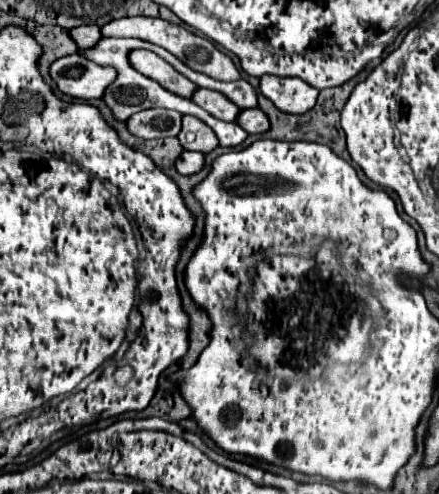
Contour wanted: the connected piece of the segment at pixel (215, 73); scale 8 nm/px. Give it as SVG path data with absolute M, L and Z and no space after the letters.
M123 17L123 19L115 19L115 21L107 23L107 25L103 25L101 31L103 31L103 37L137 37L137 39L161 45L169 53L175 53L175 57L179 61L187 63L187 67L191 67L193 71L211 75L213 79L219 79L219 81L235 81L235 79L239 79L239 71L233 65L233 61L225 53L221 53L209 39L199 37L193 31L187 31L181 25L169 23L165 19L159 19L159 17Z

